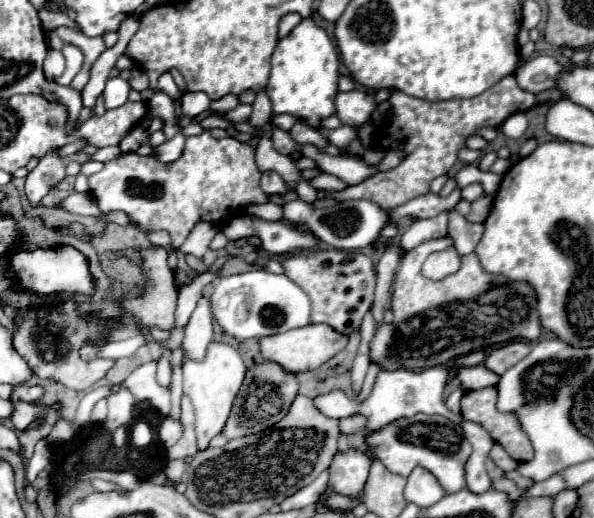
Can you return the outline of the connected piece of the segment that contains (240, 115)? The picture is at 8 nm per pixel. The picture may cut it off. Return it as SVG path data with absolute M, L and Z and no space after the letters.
M240 103L236 109L232 109L232 111L228 111L228 113L226 113L226 119L228 119L230 123L248 121L250 113L252 113L252 107L250 107L250 105L242 105L242 103Z

